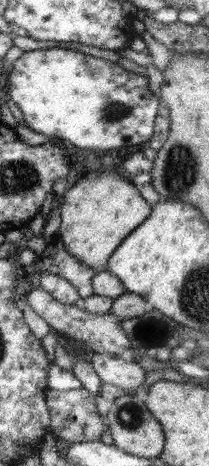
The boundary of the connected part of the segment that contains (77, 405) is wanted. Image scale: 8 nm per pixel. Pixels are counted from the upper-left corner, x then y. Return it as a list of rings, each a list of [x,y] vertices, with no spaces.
[[[48,389],[52,432],[64,442],[96,442],[109,429],[98,412],[95,393],[87,389],[56,391]]]

